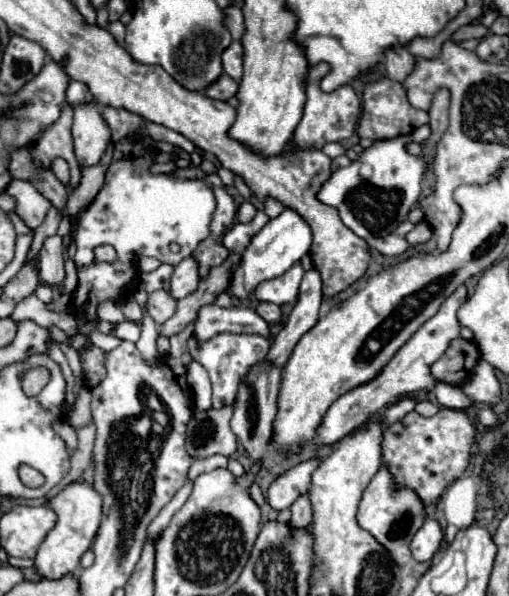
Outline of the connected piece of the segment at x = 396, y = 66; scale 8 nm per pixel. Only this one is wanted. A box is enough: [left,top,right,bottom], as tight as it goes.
[385,46,415,82]

